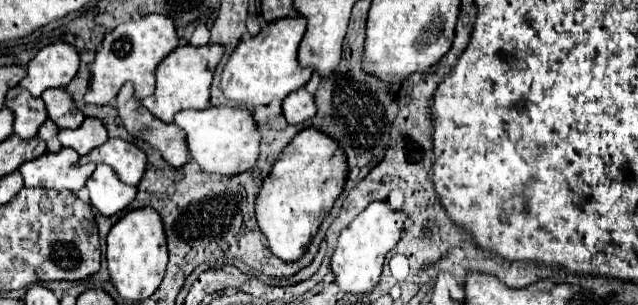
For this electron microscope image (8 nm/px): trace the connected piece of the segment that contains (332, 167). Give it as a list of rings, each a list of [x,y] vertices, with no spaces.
[[[307,127],[293,137],[293,141],[283,149],[277,163],[273,165],[273,171],[269,173],[269,177],[263,181],[263,187],[261,187],[261,193],[257,195],[257,205],[255,205],[257,223],[263,235],[269,239],[269,249],[273,255],[277,255],[283,261],[297,261],[307,251],[307,245],[311,243],[319,225],[323,223],[333,203],[341,195],[347,175],[349,175],[347,157],[343,157],[343,151],[339,149],[339,145],[335,145],[335,141],[331,141],[331,137],[319,133],[319,129],[315,127]]]

